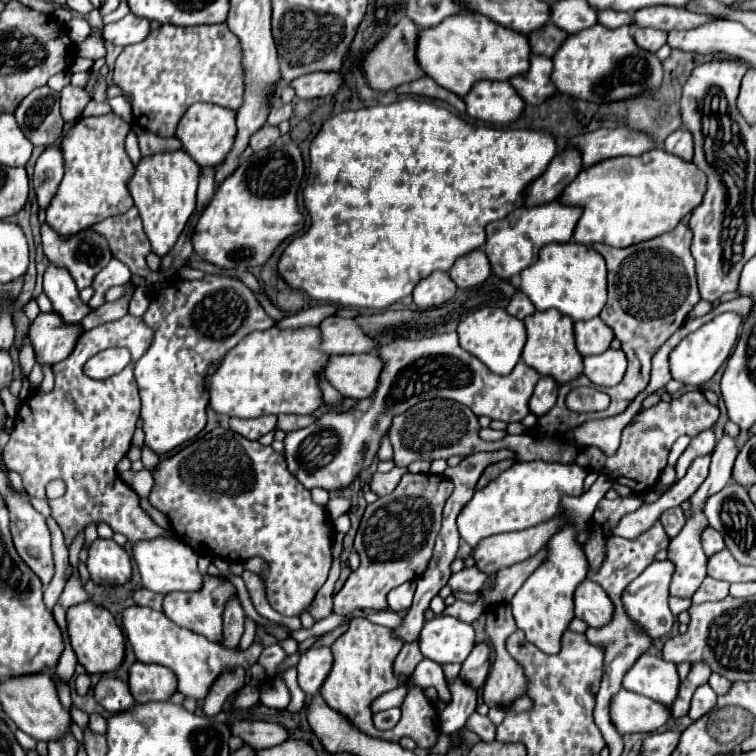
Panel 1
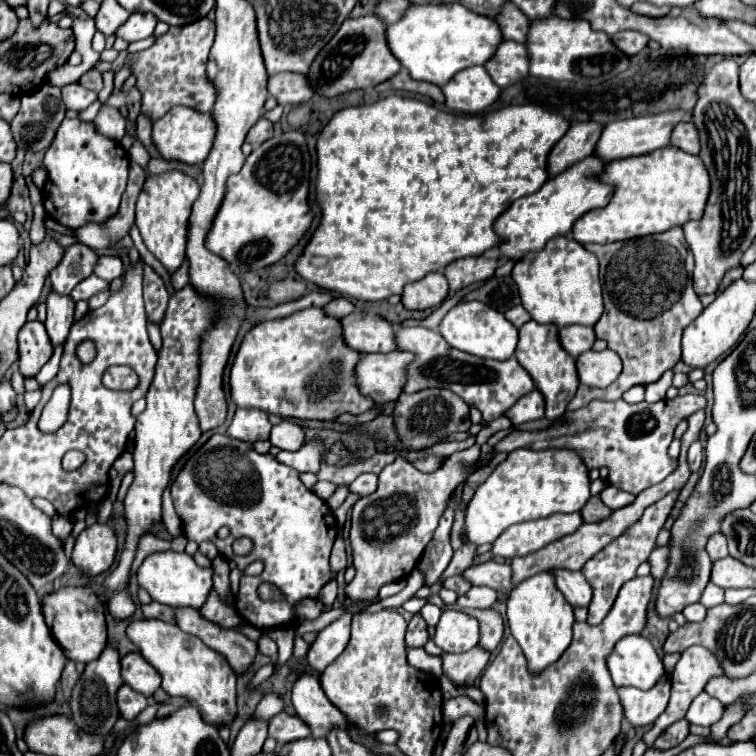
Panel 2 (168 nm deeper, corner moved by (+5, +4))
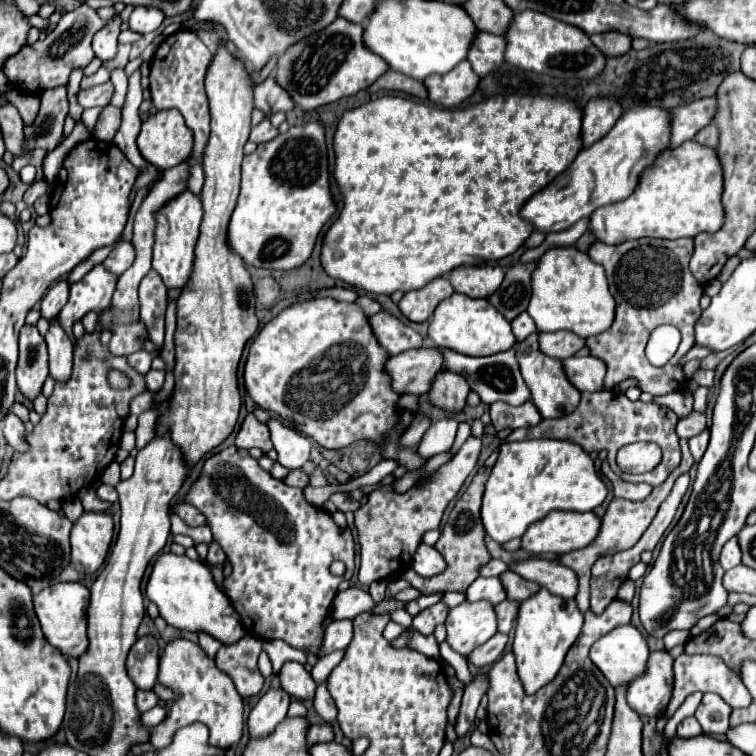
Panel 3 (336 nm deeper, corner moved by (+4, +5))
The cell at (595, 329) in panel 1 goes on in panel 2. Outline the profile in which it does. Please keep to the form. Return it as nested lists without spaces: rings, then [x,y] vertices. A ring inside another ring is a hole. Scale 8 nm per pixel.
[[[568,325],[564,329],[560,329],[560,343],[562,347],[572,355],[578,357],[580,353],[592,349],[594,341],[596,341],[596,333],[592,327],[584,327],[584,325]]]

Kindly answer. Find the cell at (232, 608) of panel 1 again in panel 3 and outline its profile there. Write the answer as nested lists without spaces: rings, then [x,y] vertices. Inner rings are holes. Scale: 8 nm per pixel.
[[[211,540],[211,544],[209,544],[207,562],[209,564],[219,564],[219,566],[223,566],[223,562],[225,562],[225,552],[221,550],[221,546],[215,540]]]

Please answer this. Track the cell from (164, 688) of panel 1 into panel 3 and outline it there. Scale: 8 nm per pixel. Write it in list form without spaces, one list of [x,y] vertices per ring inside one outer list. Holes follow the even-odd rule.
[[[151,634],[141,636],[127,656],[129,678],[141,690],[151,690],[157,682],[159,672],[159,644]]]

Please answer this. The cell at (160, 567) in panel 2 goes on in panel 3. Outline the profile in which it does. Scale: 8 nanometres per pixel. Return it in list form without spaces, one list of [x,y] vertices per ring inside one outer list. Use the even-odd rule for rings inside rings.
[[[171,552],[159,554],[153,564],[145,594],[151,602],[157,604],[161,618],[177,630],[187,630],[195,634],[205,632],[221,644],[235,644],[245,636],[239,612],[231,606],[225,594],[217,592],[217,584],[213,582],[209,568],[201,562],[189,560],[187,556],[175,556]]]

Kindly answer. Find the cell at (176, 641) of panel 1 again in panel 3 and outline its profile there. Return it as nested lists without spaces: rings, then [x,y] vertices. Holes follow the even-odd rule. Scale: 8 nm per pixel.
[[[173,640],[161,654],[159,660],[159,682],[175,692],[173,706],[167,718],[157,724],[151,732],[151,744],[165,748],[171,744],[173,734],[193,722],[201,722],[209,728],[209,744],[223,750],[237,746],[243,736],[243,698],[235,690],[233,680],[221,672],[205,652],[189,640]]]

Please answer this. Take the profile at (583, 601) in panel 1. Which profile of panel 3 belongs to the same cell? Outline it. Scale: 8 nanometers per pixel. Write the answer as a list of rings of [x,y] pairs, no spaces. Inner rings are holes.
[[[527,558],[517,560],[511,566],[513,572],[523,576],[525,580],[537,582],[539,586],[547,588],[551,594],[561,598],[575,598],[577,594],[577,576],[563,564],[545,558]]]

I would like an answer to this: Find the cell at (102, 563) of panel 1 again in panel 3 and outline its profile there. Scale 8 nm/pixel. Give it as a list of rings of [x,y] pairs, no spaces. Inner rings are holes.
[[[83,512],[71,530],[71,562],[75,570],[97,572],[113,540],[113,518],[105,512]]]

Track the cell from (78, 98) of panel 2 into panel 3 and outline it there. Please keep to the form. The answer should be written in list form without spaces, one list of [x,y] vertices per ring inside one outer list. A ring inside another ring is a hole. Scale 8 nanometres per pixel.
[[[105,82],[105,84],[99,84],[99,86],[93,86],[89,90],[81,90],[79,92],[79,104],[83,108],[91,108],[91,106],[107,106],[111,102],[111,96],[113,96],[113,84],[111,82]]]

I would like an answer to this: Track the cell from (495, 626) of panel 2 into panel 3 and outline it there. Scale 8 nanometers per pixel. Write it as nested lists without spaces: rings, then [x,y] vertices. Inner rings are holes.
[[[503,600],[495,606],[497,608],[497,620],[499,620],[499,632],[509,634],[509,630],[513,628],[513,622],[517,618],[519,604],[521,602],[515,602],[515,600]]]

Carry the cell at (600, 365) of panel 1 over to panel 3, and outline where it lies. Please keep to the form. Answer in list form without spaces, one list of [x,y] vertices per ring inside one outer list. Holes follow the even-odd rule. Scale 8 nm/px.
[[[593,356],[585,358],[569,358],[563,362],[563,372],[567,380],[579,390],[579,392],[597,392],[605,390],[605,364],[601,360],[595,360]]]

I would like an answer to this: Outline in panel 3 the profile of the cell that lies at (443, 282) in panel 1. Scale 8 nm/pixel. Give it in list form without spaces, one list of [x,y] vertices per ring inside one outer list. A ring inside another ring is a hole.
[[[441,276],[429,282],[425,288],[405,294],[399,302],[399,310],[411,322],[425,322],[433,314],[437,304],[451,294],[453,294],[453,288],[449,280]]]

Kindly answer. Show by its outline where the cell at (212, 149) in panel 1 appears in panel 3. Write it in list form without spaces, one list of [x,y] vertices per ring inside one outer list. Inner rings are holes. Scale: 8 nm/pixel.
[[[159,110],[141,124],[137,146],[149,164],[167,170],[191,158],[193,132],[185,126],[181,112]]]

